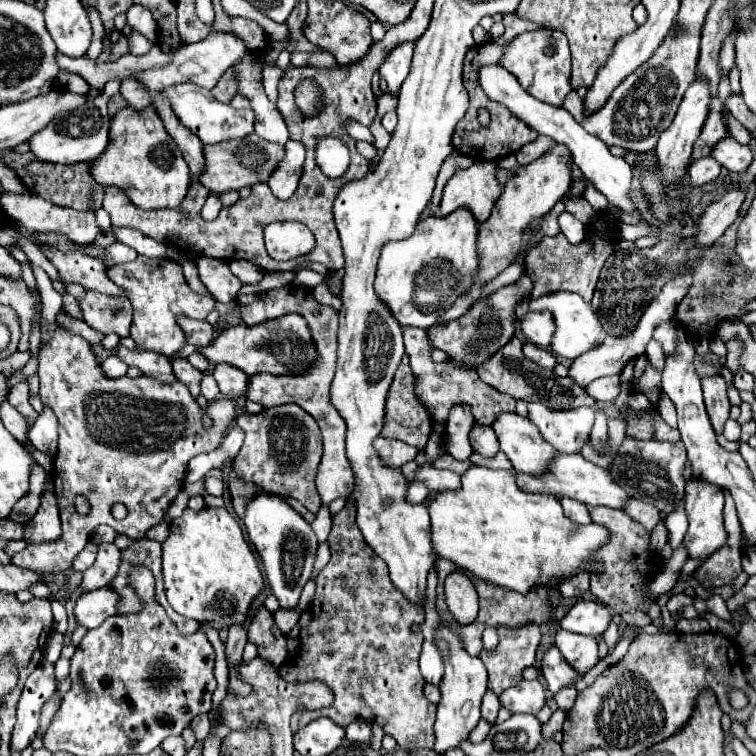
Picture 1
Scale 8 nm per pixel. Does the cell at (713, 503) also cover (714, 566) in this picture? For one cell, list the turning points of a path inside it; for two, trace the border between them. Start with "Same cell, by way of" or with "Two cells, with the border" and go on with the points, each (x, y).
Two cells, with the border (705, 560), (726, 544), (727, 532), (723, 519), (725, 494), (723, 489)

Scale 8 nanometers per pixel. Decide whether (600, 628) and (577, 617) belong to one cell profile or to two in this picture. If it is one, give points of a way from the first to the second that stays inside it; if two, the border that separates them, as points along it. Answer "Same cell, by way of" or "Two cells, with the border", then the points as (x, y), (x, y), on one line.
Same cell, by way of (586, 613)

